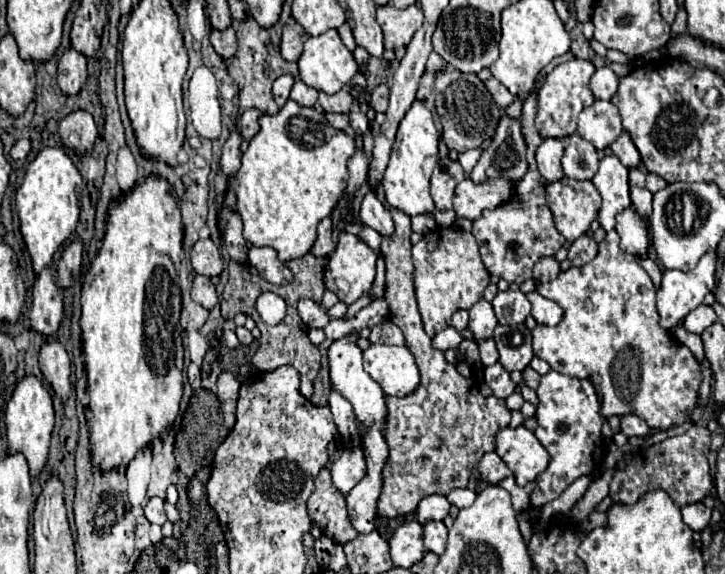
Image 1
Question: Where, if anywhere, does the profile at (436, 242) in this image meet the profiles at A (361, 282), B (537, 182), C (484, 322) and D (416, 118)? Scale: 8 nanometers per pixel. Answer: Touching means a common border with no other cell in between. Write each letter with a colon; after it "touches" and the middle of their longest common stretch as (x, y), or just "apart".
A: apart
B: touches (479, 254)
C: touches (475, 303)
D: touches (445, 226)

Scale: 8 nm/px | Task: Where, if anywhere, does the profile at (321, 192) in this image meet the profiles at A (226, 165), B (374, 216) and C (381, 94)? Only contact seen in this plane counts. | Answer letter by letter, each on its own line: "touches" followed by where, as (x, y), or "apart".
A: touches (239, 166)
B: apart
C: apart

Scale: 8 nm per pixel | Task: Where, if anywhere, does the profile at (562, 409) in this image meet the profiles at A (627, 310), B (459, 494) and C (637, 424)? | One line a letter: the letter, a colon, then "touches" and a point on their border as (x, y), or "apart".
A: touches (591, 385)
B: apart
C: apart

